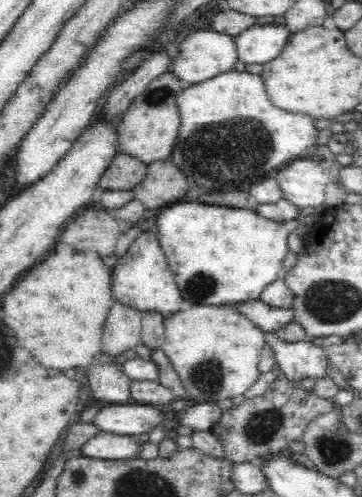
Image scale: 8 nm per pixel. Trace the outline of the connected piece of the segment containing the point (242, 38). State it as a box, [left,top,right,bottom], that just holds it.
[234,24,291,64]

